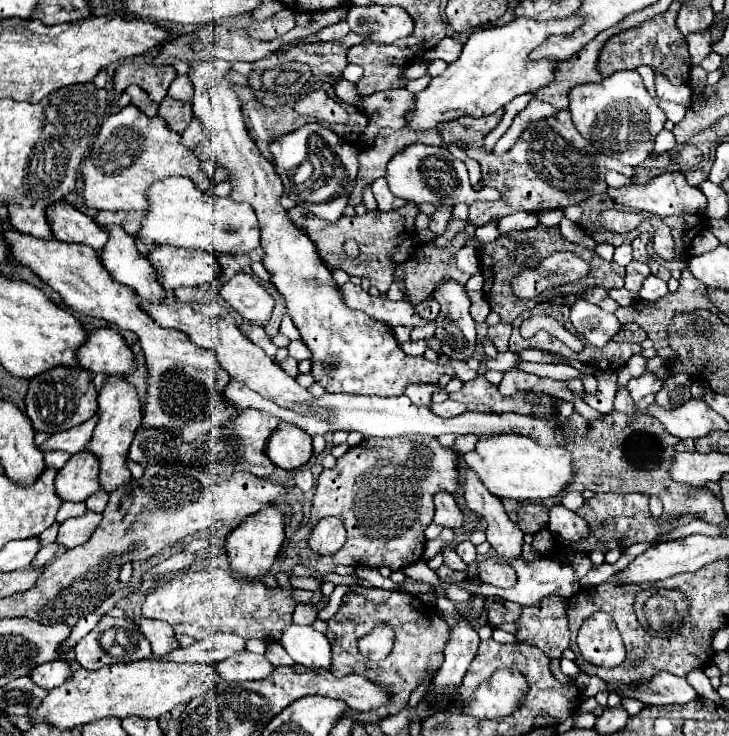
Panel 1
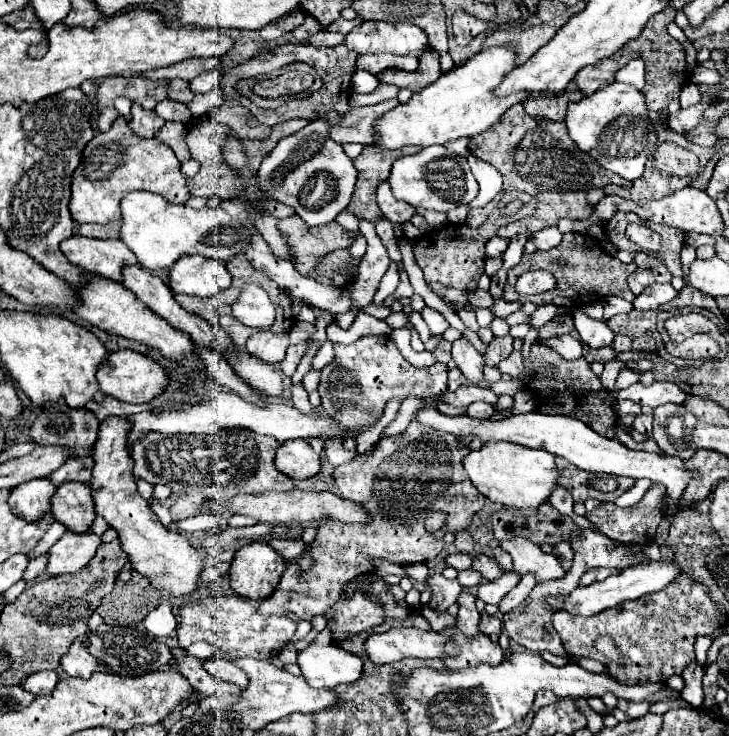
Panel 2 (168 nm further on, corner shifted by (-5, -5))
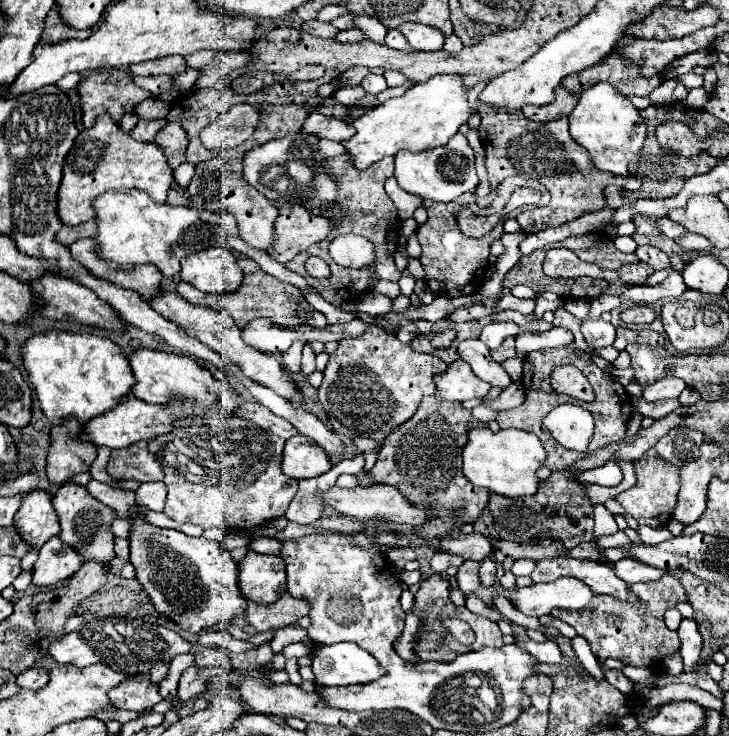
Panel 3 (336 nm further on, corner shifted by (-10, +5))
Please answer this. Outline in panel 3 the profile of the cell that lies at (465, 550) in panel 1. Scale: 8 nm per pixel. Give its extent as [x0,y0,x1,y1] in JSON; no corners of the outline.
[430,551,466,573]

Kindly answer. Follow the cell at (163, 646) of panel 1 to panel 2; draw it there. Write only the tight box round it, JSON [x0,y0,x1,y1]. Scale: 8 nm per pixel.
[173,649,243,695]

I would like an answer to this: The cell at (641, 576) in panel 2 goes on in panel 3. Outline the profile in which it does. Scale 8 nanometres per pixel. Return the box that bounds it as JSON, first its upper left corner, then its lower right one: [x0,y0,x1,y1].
[510,577,596,617]

